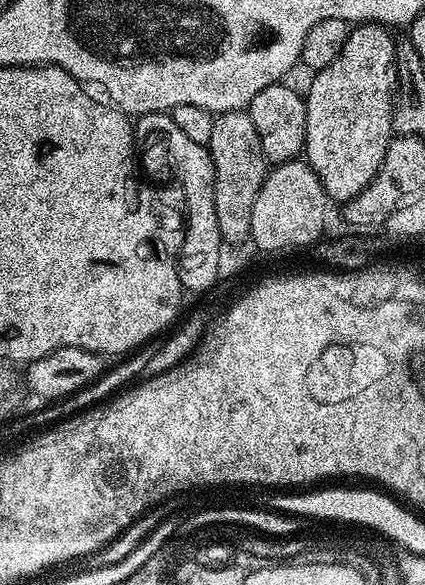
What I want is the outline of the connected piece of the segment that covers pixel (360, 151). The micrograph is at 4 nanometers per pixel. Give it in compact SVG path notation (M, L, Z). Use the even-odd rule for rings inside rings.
M360 23L349 32L346 39L346 47L342 47L338 59L334 59L334 63L330 63L330 67L319 70L315 74L316 77L308 85L308 93L306 89L306 139L304 140L303 156L306 158L309 167L314 171L314 175L318 175L318 179L324 188L325 198L329 202L337 201L343 203L354 199L361 191L370 183L370 179L374 179L374 175L378 171L378 167L382 167L382 159L386 159L386 151L388 144L393 139L394 132L392 130L392 106L394 104L394 94L398 88L398 68L397 68L397 38L392 38L387 28L375 23Z

